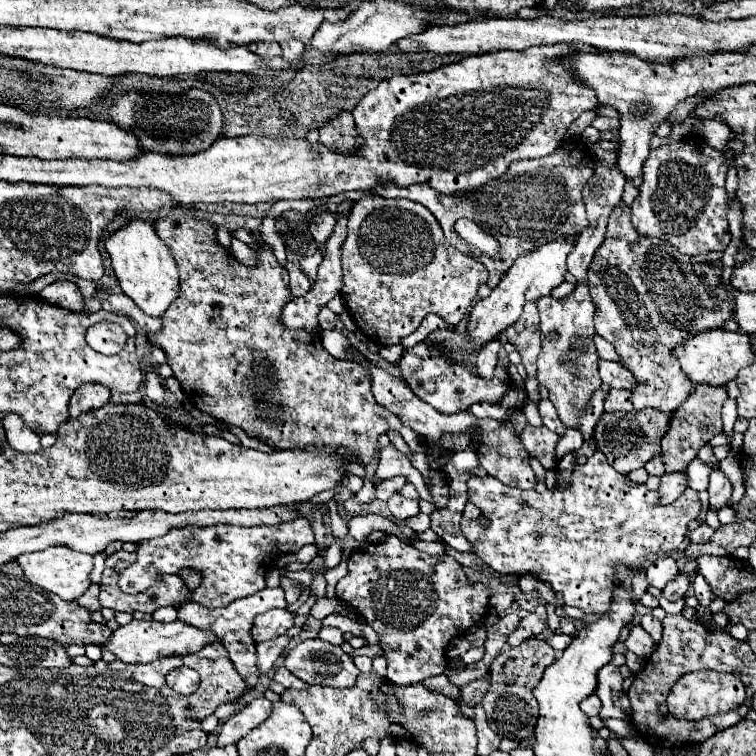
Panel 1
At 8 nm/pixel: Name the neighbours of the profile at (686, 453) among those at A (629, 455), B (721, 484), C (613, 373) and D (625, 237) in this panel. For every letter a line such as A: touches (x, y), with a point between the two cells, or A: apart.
A: touches (664, 434)
B: apart
C: apart
D: touches (683, 400)

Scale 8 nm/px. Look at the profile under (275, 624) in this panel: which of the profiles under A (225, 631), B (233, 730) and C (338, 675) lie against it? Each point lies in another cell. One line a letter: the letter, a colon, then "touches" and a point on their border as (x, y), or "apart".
A: touches (257, 616)
B: apart
C: apart

